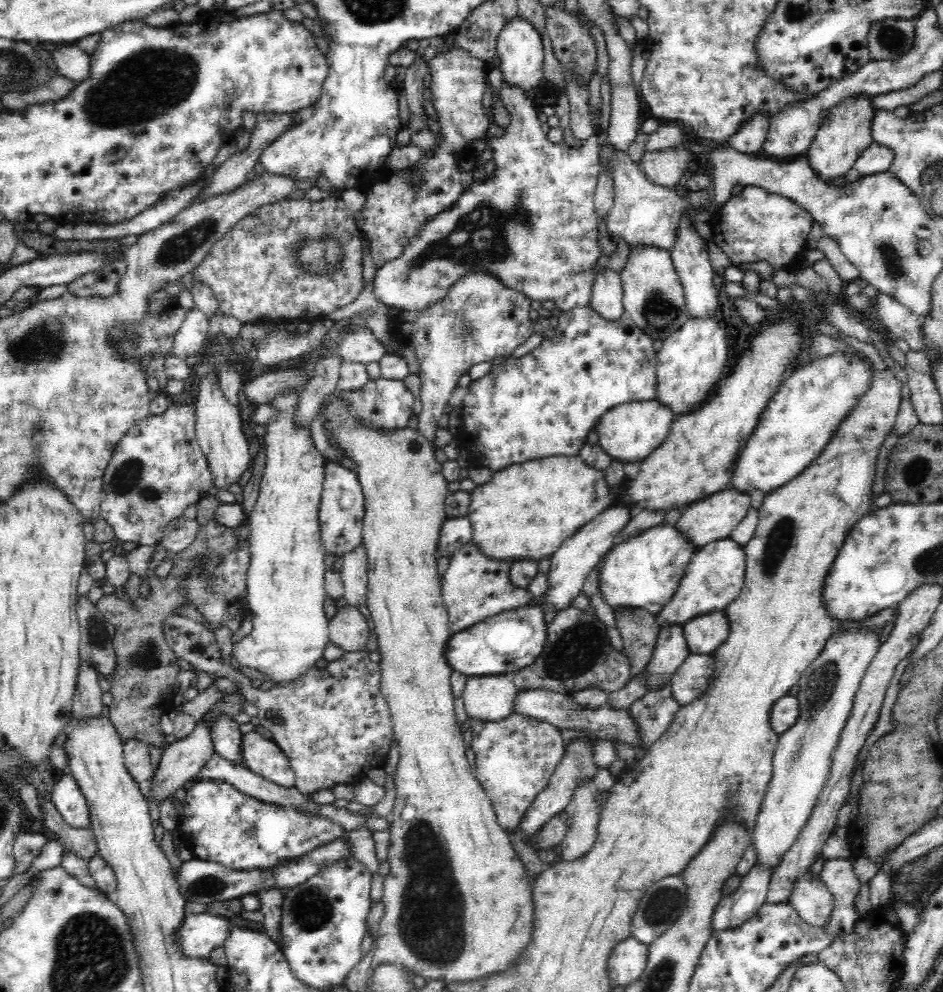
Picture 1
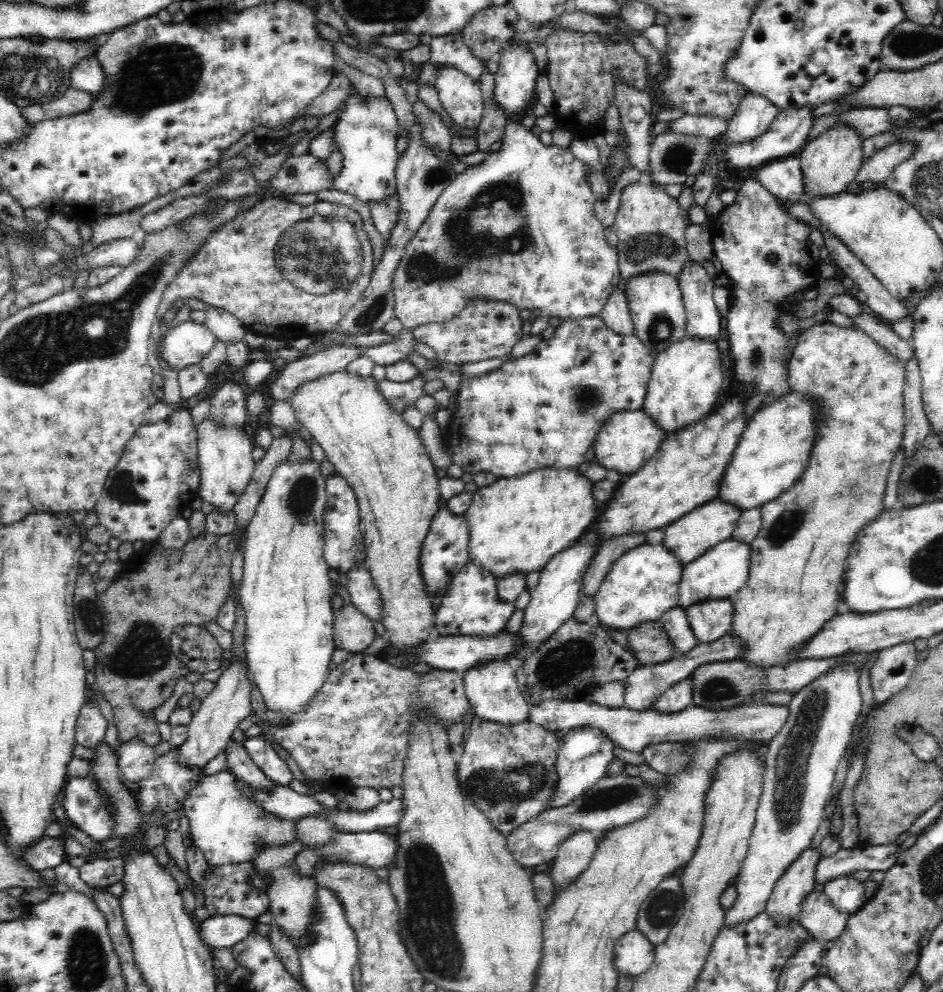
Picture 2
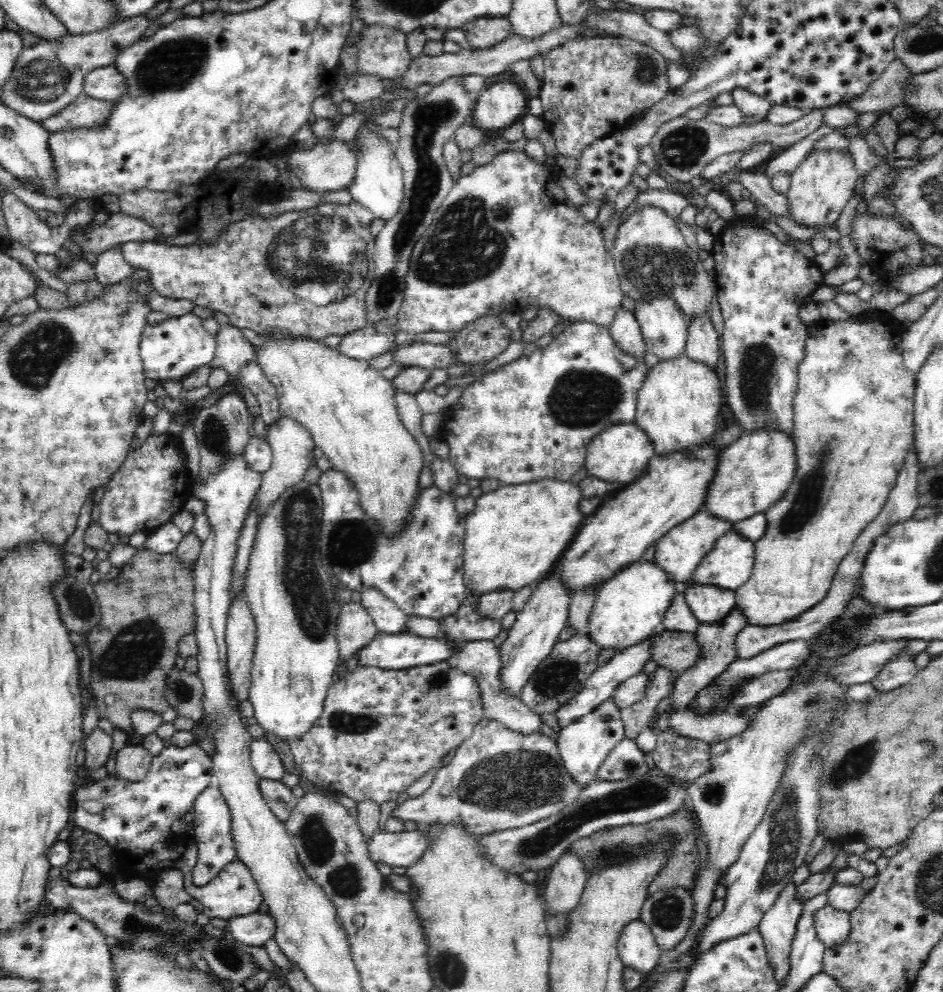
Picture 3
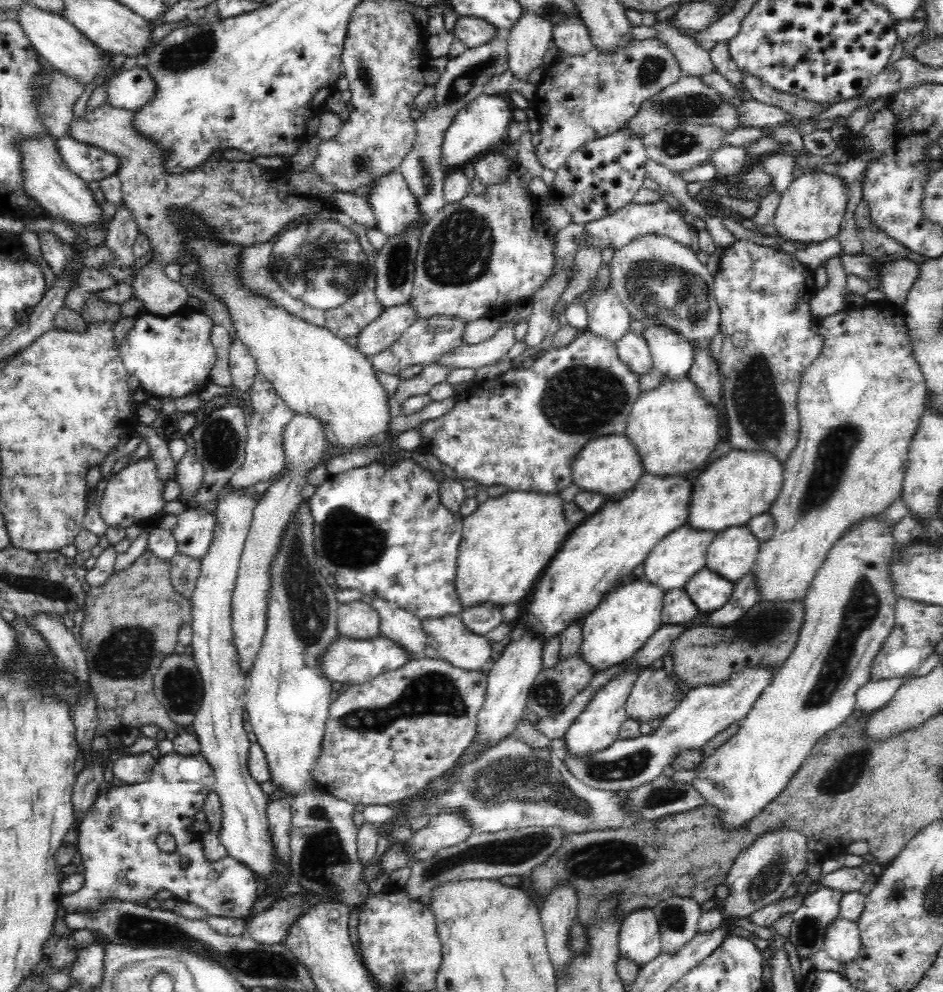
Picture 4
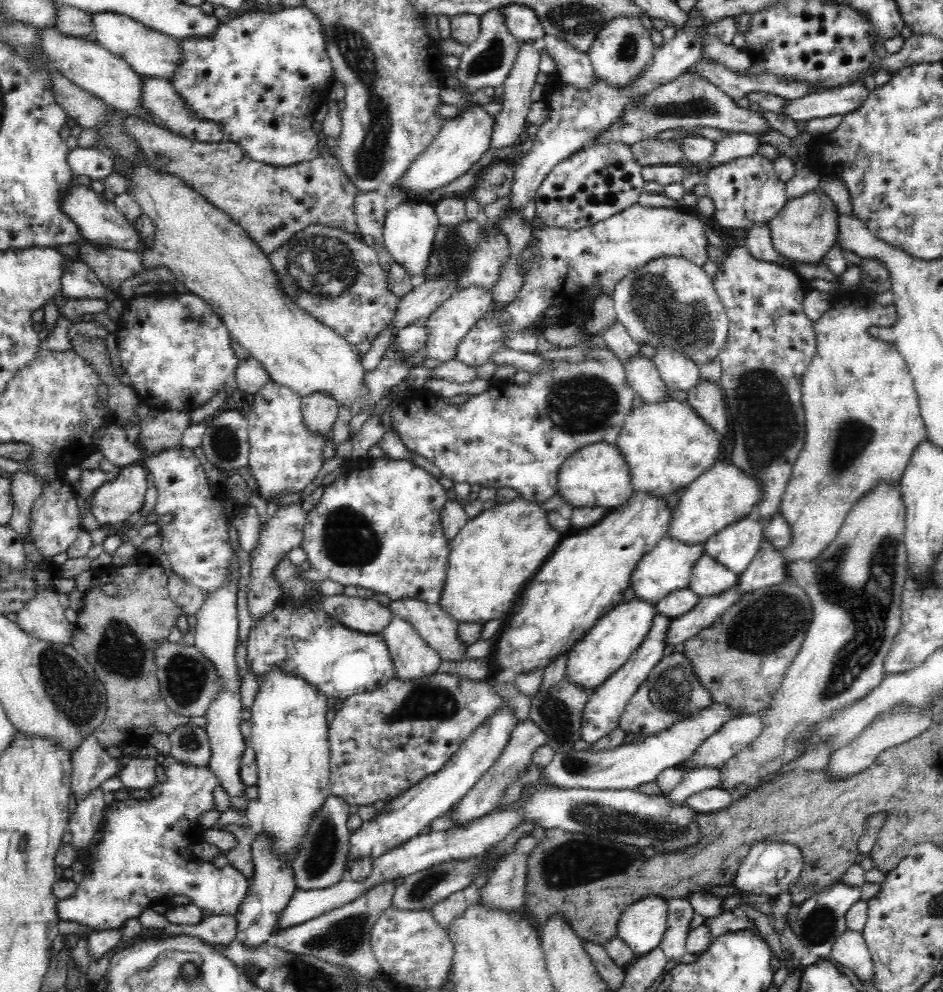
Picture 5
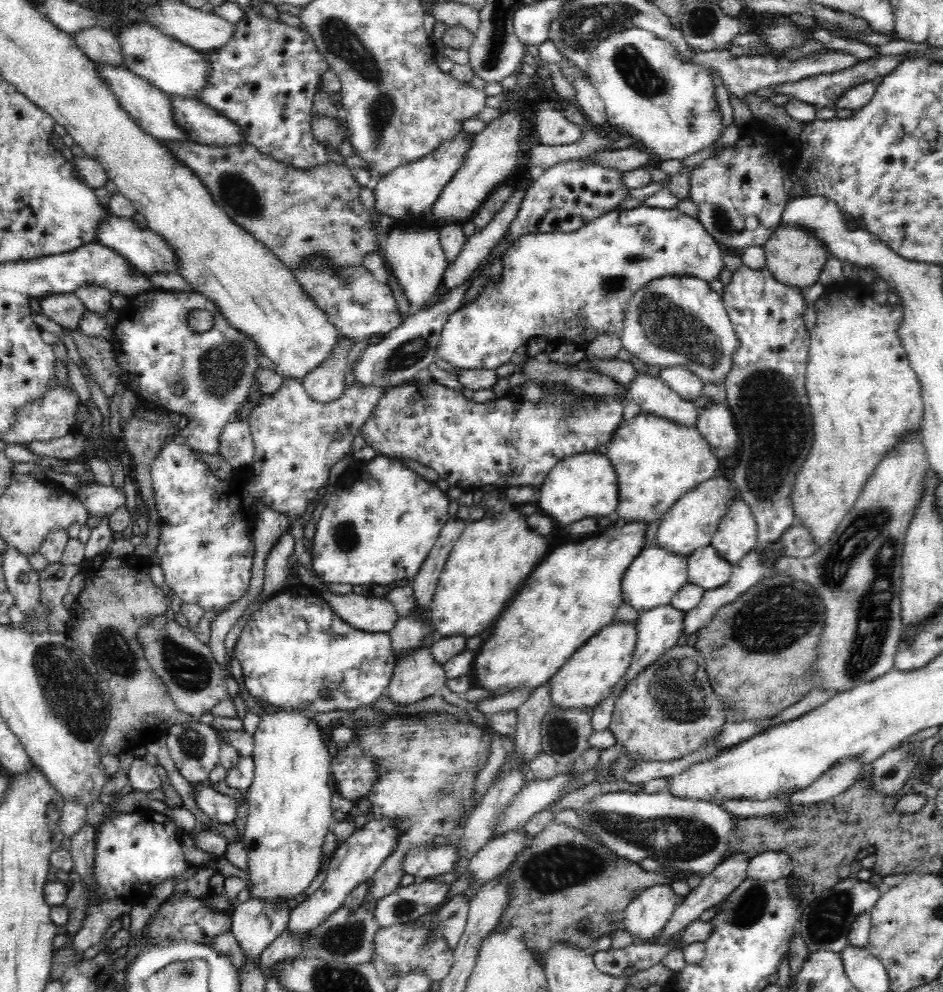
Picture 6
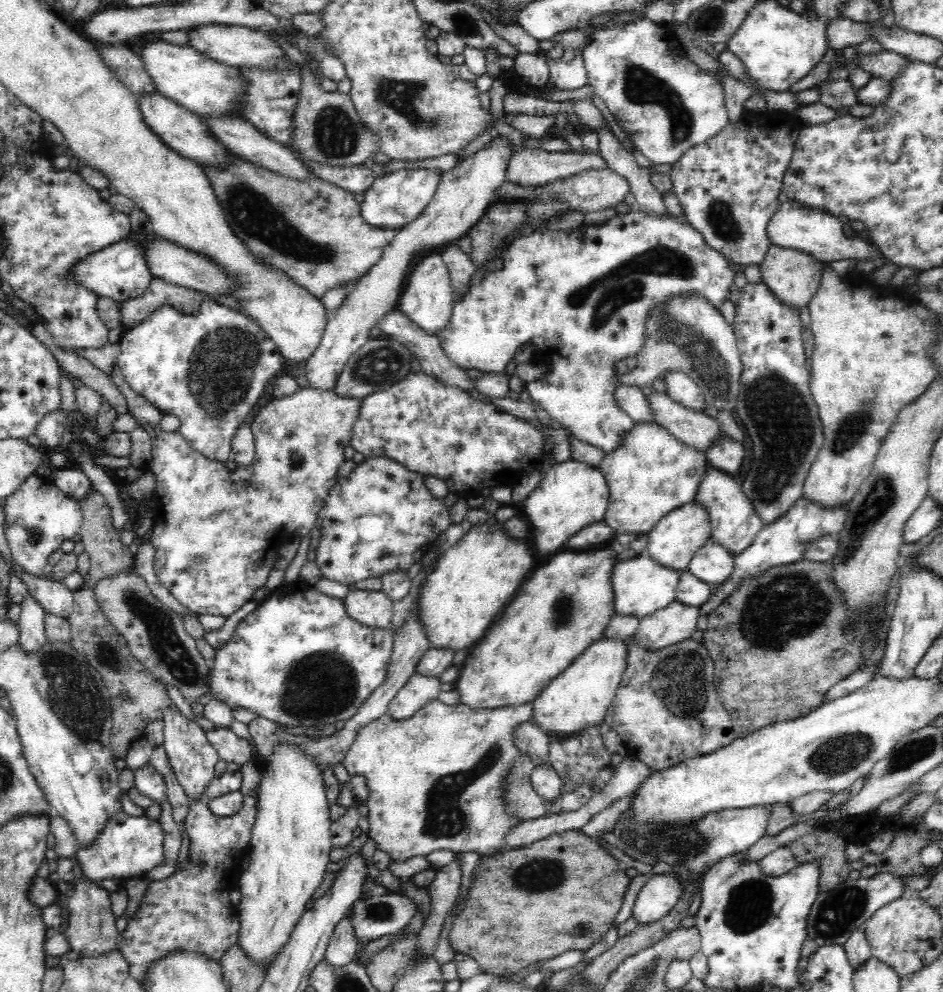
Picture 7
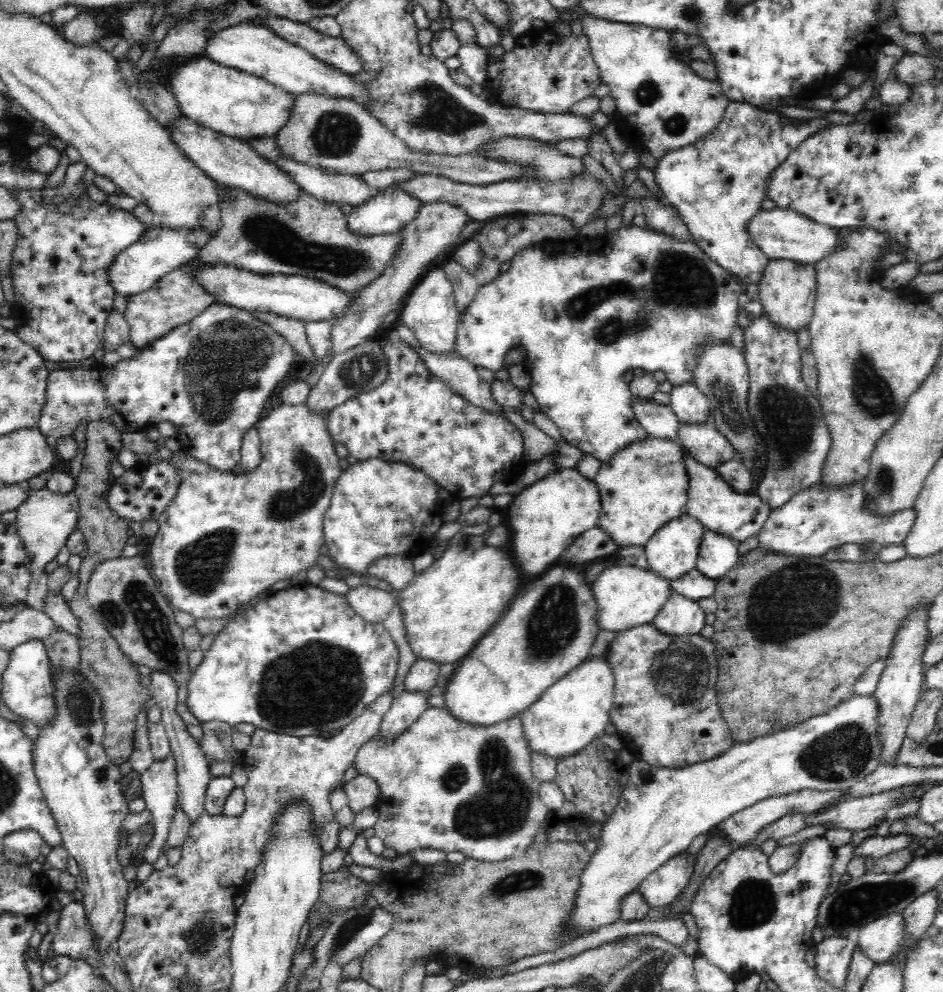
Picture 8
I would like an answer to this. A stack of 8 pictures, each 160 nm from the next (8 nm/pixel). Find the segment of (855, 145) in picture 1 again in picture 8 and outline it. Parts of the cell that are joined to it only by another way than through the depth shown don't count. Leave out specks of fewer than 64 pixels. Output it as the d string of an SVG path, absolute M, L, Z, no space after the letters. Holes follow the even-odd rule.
M771 260L758 284L758 300L763 314L776 323L776 327L797 333L808 328L815 307L816 271L814 265L800 265L793 260Z

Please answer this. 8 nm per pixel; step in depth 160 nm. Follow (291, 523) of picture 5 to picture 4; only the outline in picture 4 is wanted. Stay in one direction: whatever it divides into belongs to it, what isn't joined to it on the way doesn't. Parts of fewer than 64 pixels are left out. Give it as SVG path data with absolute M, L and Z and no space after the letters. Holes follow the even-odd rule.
M313 414L294 415L283 428L283 434L284 455L288 464L284 472L280 473L280 478L270 483L266 496L254 508L252 525L241 554L242 560L239 562L238 578L232 595L233 644L239 656L239 666L244 672L253 667L254 659L261 647L261 640L264 638L268 596L272 591L271 564L279 553L287 524L290 524L294 514L300 510L300 505L305 503L300 495L306 485L304 476L320 460L328 442L323 424Z

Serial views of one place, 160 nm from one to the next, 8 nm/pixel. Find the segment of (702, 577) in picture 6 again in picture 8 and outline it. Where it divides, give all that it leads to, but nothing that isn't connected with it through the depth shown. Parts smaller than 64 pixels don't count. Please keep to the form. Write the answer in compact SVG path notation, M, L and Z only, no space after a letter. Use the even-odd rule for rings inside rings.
M705 529L700 540L696 568L702 575L717 582L736 566L739 543L727 535Z

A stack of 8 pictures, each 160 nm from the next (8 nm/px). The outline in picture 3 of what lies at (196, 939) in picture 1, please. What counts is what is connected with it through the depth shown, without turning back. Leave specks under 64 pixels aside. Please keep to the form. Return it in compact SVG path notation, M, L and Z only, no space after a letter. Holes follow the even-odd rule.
M253 912L247 916L228 919L228 930L233 939L248 947L264 947L268 940L275 938L276 919L272 914Z

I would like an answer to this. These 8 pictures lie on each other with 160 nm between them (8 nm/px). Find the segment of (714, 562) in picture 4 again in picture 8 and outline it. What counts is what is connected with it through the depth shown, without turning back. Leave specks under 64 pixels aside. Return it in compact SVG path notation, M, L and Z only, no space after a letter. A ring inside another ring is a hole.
M684 450L685 470L687 470L688 492L686 515L696 518L705 529L727 535L736 543L755 535L770 518L772 509L762 502L758 495L737 493L719 476L717 470L707 468L697 462L688 450Z

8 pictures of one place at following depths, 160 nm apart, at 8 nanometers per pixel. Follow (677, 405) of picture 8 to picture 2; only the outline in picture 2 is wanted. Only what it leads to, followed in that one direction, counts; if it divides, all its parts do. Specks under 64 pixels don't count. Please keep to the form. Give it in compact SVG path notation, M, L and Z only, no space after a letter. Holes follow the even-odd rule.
M648 272L627 280L625 295L629 304L635 334L656 358L668 345L687 336L687 314L681 288L672 275Z

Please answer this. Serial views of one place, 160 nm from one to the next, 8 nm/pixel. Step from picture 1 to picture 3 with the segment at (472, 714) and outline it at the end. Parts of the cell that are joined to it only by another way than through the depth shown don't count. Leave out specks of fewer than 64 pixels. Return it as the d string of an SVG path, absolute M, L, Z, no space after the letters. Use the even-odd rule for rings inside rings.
M450 640L450 642L452 649L454 649L450 659L453 666L462 672L472 675L476 679L477 684L479 684L484 717L498 720L506 728L524 735L540 732L543 726L540 719L541 716L535 715L535 712L532 712L531 708L526 707L520 698L506 695L503 692L503 684L499 684L501 664L499 648L492 643L492 640L464 640L464 642Z

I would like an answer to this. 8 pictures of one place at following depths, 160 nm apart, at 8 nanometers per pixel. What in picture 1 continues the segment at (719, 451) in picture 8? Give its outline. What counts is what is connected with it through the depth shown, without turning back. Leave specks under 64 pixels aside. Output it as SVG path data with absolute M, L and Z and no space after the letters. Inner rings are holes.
M604 269L595 276L590 306L609 321L615 321L625 314L623 284L618 273Z

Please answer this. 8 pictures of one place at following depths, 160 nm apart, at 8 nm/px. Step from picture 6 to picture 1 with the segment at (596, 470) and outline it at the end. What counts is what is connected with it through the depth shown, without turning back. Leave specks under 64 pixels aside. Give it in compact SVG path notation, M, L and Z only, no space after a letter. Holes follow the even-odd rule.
M656 399L649 401L628 401L605 412L594 427L600 438L599 446L614 462L623 464L642 463L660 444L666 440L675 416L668 407Z

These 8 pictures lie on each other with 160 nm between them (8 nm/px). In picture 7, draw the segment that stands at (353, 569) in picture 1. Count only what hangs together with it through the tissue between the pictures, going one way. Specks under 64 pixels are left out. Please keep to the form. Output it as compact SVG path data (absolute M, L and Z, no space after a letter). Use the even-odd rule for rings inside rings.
M414 673L389 704L387 715L393 720L408 720L418 710L434 700L440 692L440 681Z

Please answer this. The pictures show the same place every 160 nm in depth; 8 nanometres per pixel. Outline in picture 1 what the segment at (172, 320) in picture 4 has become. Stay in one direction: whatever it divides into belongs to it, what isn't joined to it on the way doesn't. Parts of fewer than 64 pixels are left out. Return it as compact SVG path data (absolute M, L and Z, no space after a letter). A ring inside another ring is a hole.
M196 306L186 313L185 319L172 340L169 355L185 361L198 355L208 340L208 317Z

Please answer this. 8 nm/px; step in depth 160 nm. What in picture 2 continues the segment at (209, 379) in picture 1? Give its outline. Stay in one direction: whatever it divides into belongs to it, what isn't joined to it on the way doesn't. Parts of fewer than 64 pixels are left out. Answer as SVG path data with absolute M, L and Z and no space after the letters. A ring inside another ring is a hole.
M204 420L197 426L197 452L199 460L198 496L203 502L214 507L214 512L230 516L238 498L250 484L256 461L252 458L253 438L247 437L244 430L238 427L224 427L216 420Z

